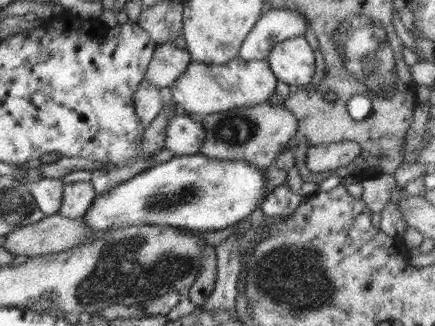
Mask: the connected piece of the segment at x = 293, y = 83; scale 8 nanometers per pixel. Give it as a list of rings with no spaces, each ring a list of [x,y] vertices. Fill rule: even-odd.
[[[304,35],[275,43],[266,61],[277,81],[292,89],[307,86],[313,80],[315,55]]]

